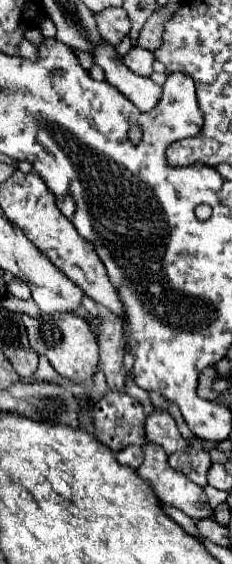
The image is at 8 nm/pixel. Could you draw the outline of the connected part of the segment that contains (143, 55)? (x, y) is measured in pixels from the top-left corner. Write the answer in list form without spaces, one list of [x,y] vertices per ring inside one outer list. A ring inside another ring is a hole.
[[[132,47],[124,57],[124,65],[132,69],[136,75],[144,75],[144,77],[152,75],[152,63],[154,63],[154,55],[142,47]]]

